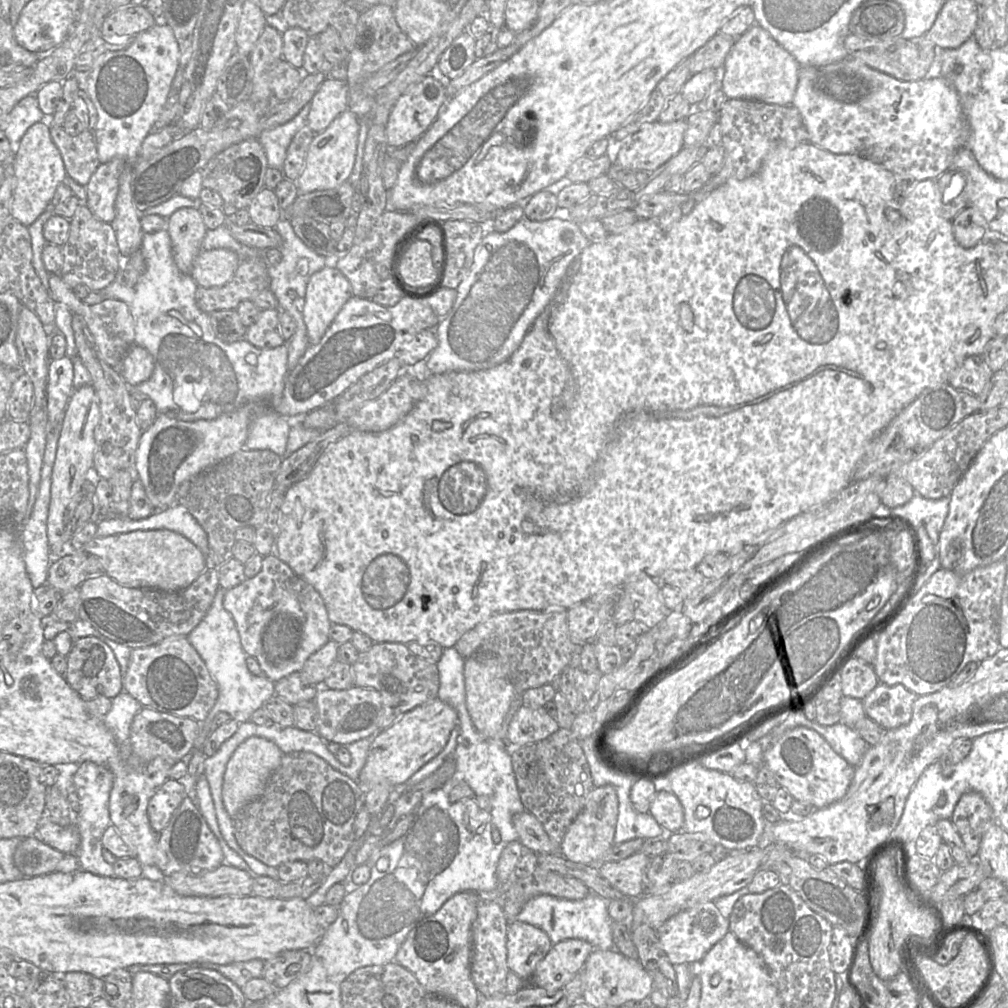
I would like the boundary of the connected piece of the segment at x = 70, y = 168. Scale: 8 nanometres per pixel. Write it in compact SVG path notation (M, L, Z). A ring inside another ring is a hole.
M51 126L50 135L61 154L67 175L86 186L100 165L94 132L84 130L78 135L70 135L62 127Z

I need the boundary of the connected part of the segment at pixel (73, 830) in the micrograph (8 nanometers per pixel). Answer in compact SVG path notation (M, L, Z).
M44 815L39 822L37 836L48 846L66 854L74 854L81 838L75 824L60 826Z

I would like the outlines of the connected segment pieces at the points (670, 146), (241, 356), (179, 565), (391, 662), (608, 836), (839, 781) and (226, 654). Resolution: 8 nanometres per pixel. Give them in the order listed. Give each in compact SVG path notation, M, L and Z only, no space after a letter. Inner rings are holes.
M686 119L647 123L625 139L614 163L627 170L653 172L684 147L686 129Z
M283 216L275 230L282 237L282 258L277 265L268 264L269 290L277 298L278 309L290 314L295 322L292 338L278 347L260 349L245 338L225 343L215 336L209 315L196 305L195 292L198 285L190 275L182 273L174 261L171 239L166 229L144 233L140 251L147 268L134 287L124 284L123 258L128 257L122 257L114 281L100 291L90 291L82 300L86 305L94 305L105 299L117 299L129 306L135 321L134 345L145 348L154 360L151 377L136 385L136 388L154 401L158 414L170 413L189 422L213 420L248 402L267 402L281 398L288 372L296 366L310 344L297 298L290 299L287 292L292 289L298 297L305 297L311 275L330 265L333 259L318 255L307 247L295 234L290 220ZM301 258L308 260L306 275L296 272L297 262Z
M166 529L135 530L106 537L93 537L83 550L103 563L106 574L132 588L179 591L191 585L208 567L201 550L183 535Z
M380 642L374 643L366 651L359 652L356 661L352 664L354 672L354 686L373 688L381 695L382 711L378 717L378 730L380 732L393 724L405 712L438 698L439 672L436 663L430 662L413 654L405 643Z
M612 785L594 787L586 803L568 827L560 845L560 854L566 859L587 865L598 865L614 844L618 818L618 796Z
M798 726L779 737L764 753L764 764L795 800L809 803L816 809L843 798L855 774L855 767L837 754L824 737L804 726Z
M219 586L206 615L187 636L218 687L217 701L207 718L200 723L200 733L194 742L194 749L202 749L208 735L218 727L214 724L214 717L217 713L226 712L238 723L247 722L257 709L275 695L275 682L265 675L253 675L247 667L247 655L242 648L235 621L223 606L226 591L227 589Z

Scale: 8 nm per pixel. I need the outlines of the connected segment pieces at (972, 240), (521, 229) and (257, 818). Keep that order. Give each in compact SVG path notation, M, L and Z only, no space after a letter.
M967 206L952 220L952 231L957 243L972 248L987 239L988 228L981 213L973 206Z
M557 207L555 215L552 218L543 221L531 220L524 215L511 229L506 232L487 230L482 241L476 247L474 261L470 270L456 288L457 294L451 310L445 317L439 320L439 323L435 328L437 346L425 360L426 367L429 372L428 375L442 374L451 371L479 371L490 369L505 362L519 348L536 319L554 299L566 277L568 268L572 261L590 244L590 241L583 234L578 224L570 219L567 214L559 212L559 207Z
M311 752L283 754L280 766L270 776L263 794L231 817L238 845L248 855L267 866L318 859L329 867L337 866L353 842L352 826L364 806L365 793L358 783L334 769Z

